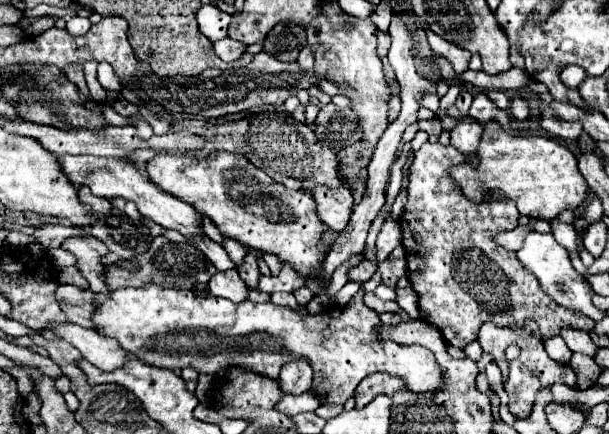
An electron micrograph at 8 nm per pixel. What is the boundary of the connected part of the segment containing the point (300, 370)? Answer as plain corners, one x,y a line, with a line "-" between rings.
302,358
294,360
294,362
284,366
278,380
280,380
282,392
290,392
294,396
310,392
310,388
312,388
312,368

